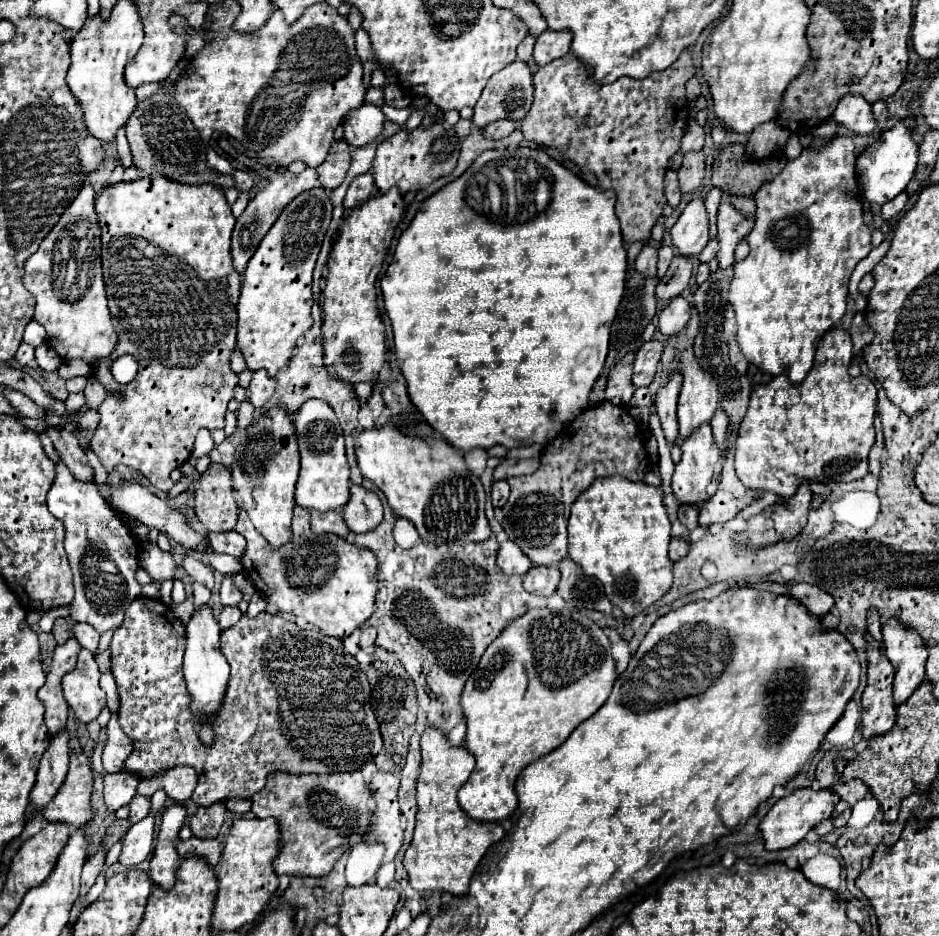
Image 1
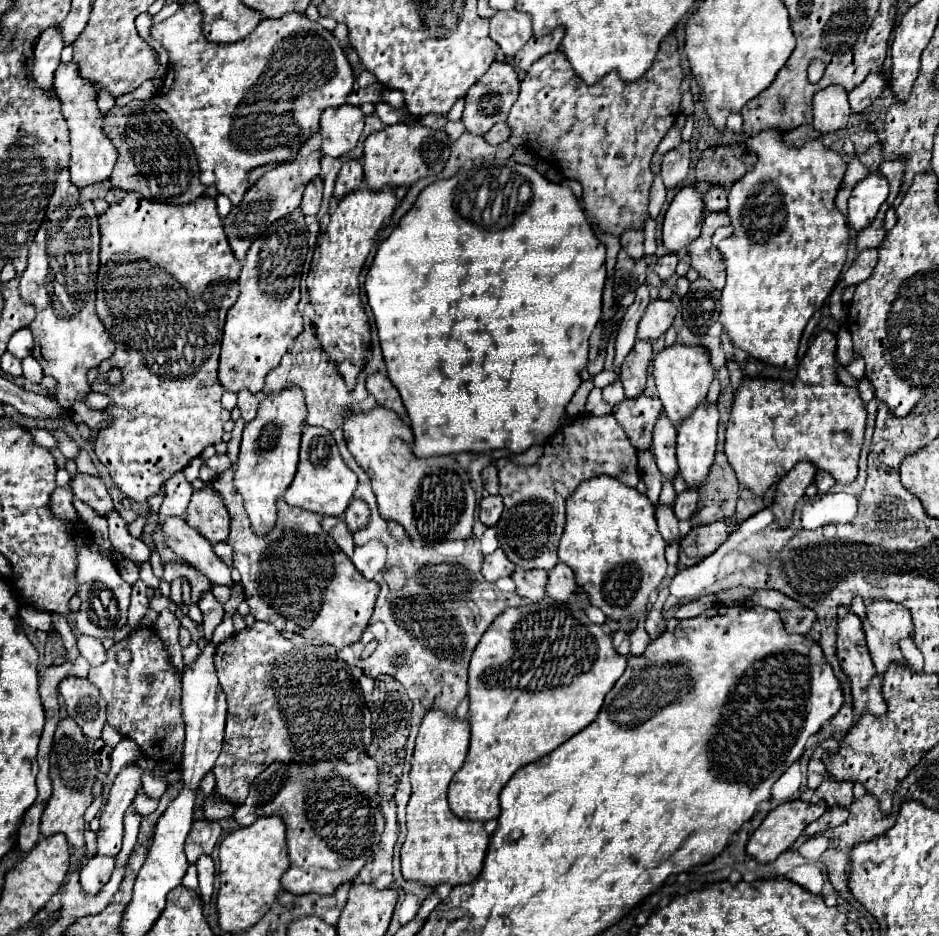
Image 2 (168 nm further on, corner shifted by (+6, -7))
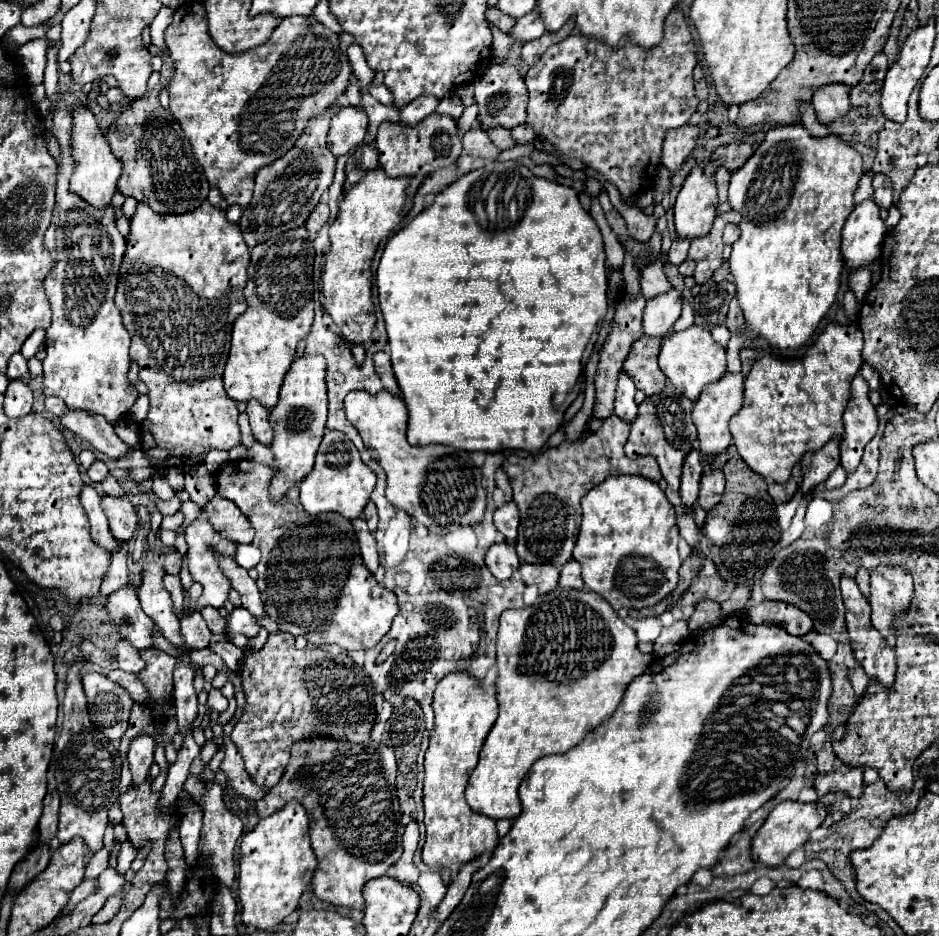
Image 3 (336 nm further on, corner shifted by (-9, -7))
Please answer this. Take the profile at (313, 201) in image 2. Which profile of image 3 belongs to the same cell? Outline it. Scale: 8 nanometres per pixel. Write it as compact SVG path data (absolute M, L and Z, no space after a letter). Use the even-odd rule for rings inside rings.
M318 204L314 208L314 212L310 214L310 218L306 220L306 228L308 228L310 234L316 234L326 222L328 222L328 206L326 204Z

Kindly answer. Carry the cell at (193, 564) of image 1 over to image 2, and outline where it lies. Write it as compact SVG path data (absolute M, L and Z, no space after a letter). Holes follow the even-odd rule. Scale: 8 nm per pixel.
M203 592L199 598L199 608L203 612L205 638L207 638L207 642L211 642L213 628L223 620L223 604L219 604L211 592Z

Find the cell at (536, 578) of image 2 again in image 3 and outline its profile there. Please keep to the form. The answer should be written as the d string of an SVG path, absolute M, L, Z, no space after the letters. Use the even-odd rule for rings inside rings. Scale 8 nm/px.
M522 564L520 576L524 584L538 586L540 594L546 594L558 586L558 568L552 568L548 564Z

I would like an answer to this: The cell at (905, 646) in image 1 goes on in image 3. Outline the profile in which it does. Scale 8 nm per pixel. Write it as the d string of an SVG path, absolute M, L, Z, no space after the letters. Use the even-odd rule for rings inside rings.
M878 566L870 572L870 606L872 626L882 632L892 632L894 614L910 604L914 596L912 576L900 566Z

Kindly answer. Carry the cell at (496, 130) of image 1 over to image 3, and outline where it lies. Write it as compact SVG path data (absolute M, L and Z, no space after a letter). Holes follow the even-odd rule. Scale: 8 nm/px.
M520 124L516 128L512 128L512 138L518 142L518 144L526 144L526 142L532 142L534 140L534 132L532 132L532 126L528 124Z

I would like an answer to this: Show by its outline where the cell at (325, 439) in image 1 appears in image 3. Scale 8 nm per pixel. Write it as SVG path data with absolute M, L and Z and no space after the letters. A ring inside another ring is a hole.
M326 430L324 440L316 454L316 464L310 474L300 482L300 502L308 514L318 512L338 512L348 520L360 518L368 498L374 490L376 474L362 464L356 446L336 430Z

